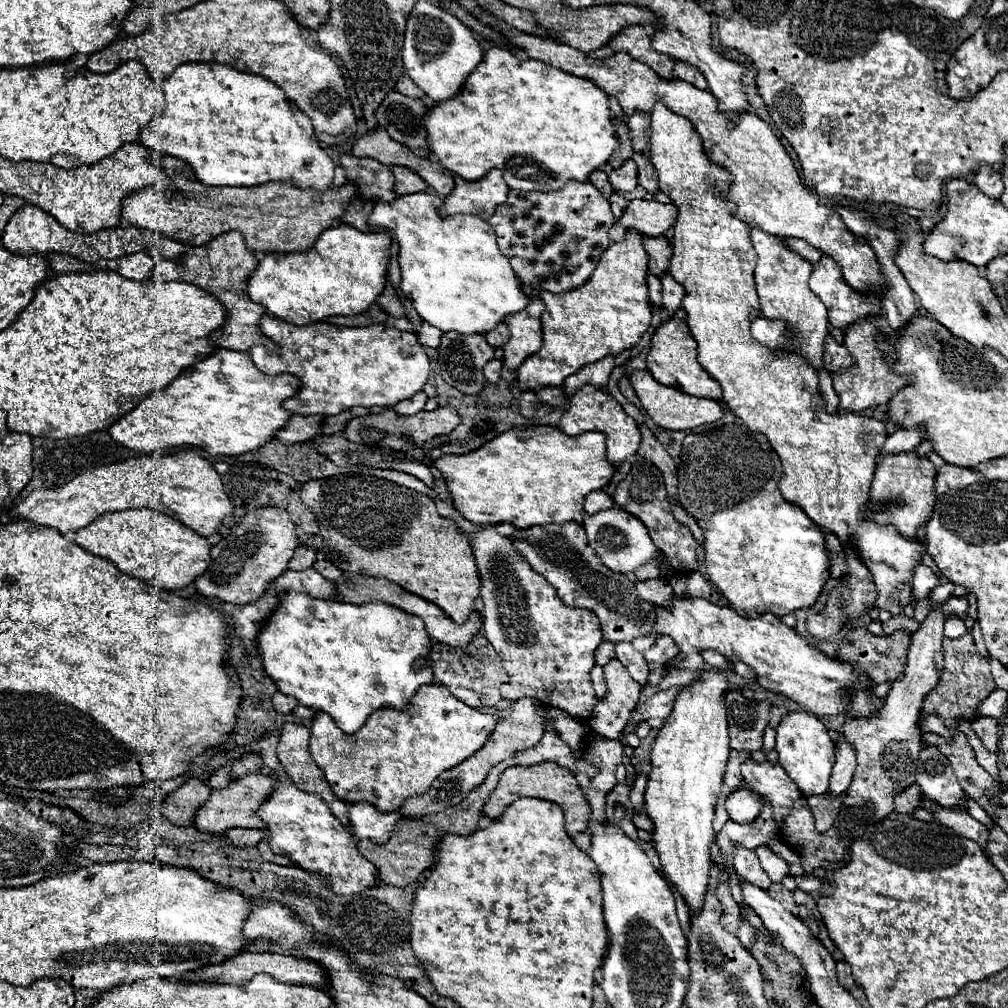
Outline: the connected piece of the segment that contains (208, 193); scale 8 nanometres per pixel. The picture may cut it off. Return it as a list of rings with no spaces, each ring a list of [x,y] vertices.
[[[162,155],[160,165],[178,187],[178,193],[176,189],[166,191],[158,187],[144,187],[122,201],[122,219],[130,225],[164,233],[166,237],[188,247],[204,245],[212,237],[236,229],[244,233],[246,247],[250,251],[302,253],[316,243],[324,229],[332,227],[342,217],[348,201],[358,193],[358,185],[354,181],[346,181],[342,187],[322,193],[284,187],[284,183],[265,183],[253,187],[207,187],[192,179],[190,167],[180,159]]]

